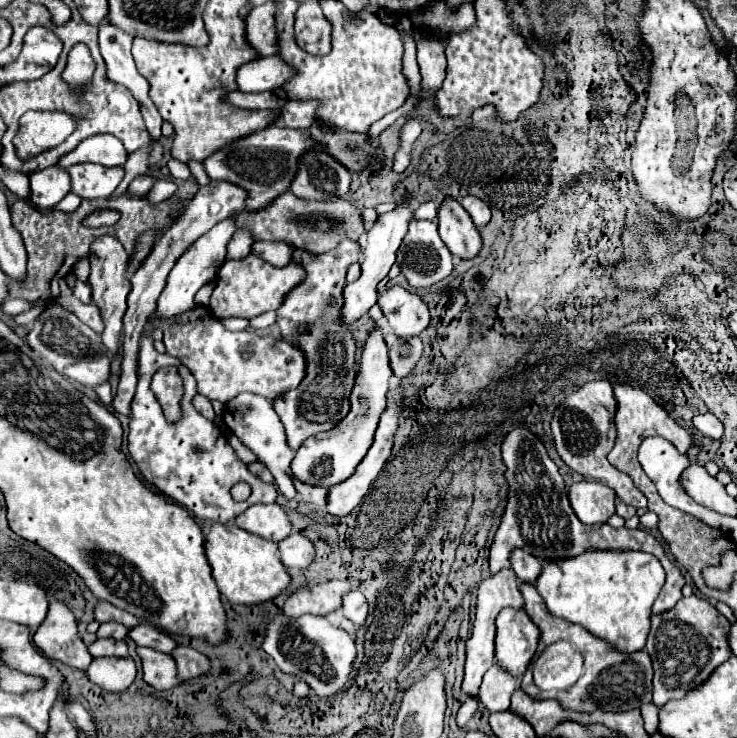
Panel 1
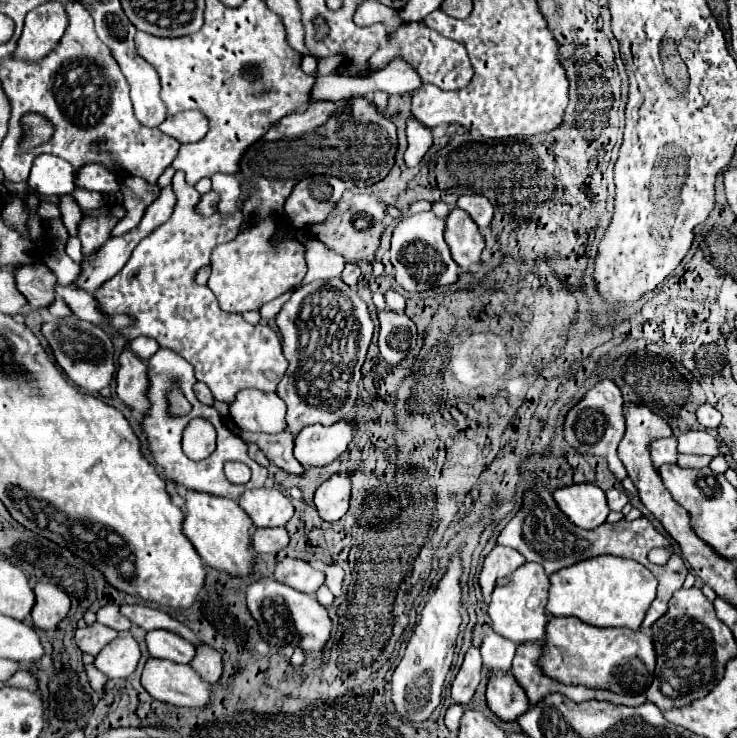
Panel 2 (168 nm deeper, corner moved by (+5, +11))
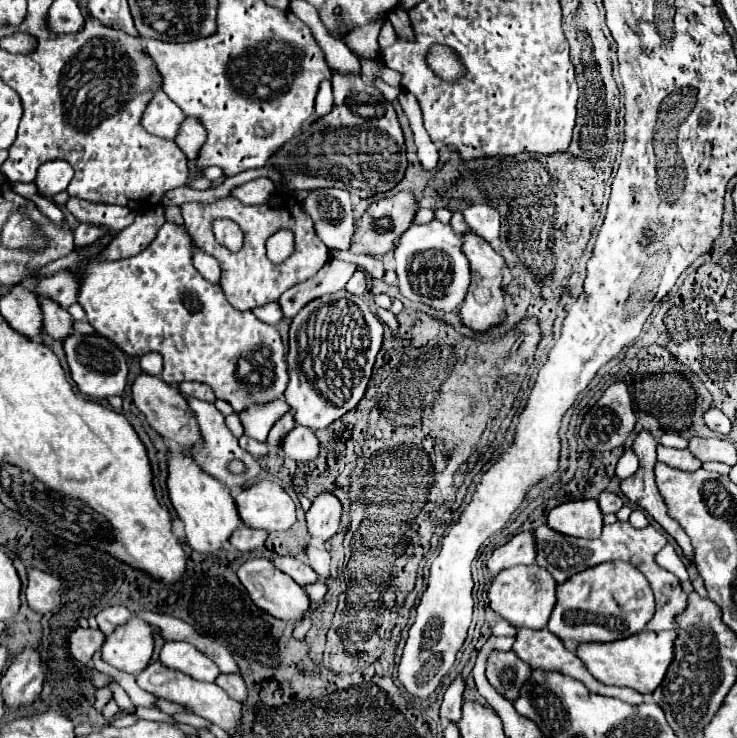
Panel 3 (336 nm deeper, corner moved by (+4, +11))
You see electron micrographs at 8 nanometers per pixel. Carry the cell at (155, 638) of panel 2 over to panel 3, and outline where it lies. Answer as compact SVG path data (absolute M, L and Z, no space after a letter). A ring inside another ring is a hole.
M165 642L159 660L165 666L173 670L181 670L201 682L215 682L219 676L217 664L213 664L207 656L201 656L201 652L197 652L191 644Z

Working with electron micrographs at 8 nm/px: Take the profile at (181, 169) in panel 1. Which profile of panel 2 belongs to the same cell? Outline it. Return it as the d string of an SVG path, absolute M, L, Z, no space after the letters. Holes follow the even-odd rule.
M176 170L172 178L172 186L176 192L176 206L170 220L158 226L150 236L146 236L134 248L128 264L114 278L104 282L100 290L94 292L96 300L100 300L100 308L104 308L104 312L108 314L124 312L136 318L136 326L122 330L126 340L134 340L136 336L150 336L162 348L170 348L176 354L180 354L184 360L188 360L194 366L196 378L212 390L216 400L232 404L232 398L242 388L258 388L262 392L274 392L276 384L282 380L288 368L288 360L284 358L280 338L276 336L276 332L270 326L248 324L240 314L224 312L218 306L218 300L208 286L194 284L196 270L210 264L212 248L232 240L238 234L238 226L242 224L242 212L238 210L232 216L214 214L212 218L202 218L194 212L194 206L200 200L200 194L194 190L194 186L188 186L184 182L184 172Z

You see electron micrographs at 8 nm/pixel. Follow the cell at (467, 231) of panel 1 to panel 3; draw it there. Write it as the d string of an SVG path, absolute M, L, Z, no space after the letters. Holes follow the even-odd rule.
M469 232L469 236L463 236L463 252L471 262L471 286L469 292L459 308L459 320L463 326L471 328L473 332L489 332L495 326L505 320L505 302L503 302L503 266L505 260L501 254L497 254L485 240L481 240L477 234Z

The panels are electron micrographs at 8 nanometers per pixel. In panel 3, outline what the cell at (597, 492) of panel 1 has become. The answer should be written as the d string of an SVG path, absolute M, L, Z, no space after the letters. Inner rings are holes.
M577 500L555 506L547 516L547 526L559 534L593 540L601 536L603 514L595 500Z

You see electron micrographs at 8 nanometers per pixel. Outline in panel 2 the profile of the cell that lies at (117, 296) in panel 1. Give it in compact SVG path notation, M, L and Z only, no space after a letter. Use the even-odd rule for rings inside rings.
M100 216L100 218L82 218L78 224L78 238L82 242L82 254L90 256L100 250L112 236L112 228L116 226L116 218Z

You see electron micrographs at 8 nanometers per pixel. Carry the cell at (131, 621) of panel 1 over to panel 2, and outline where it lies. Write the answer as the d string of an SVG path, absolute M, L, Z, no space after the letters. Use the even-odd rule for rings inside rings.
M128 606L128 618L132 624L144 628L144 630L152 630L152 628L164 628L164 630L170 630L170 632L176 632L178 636L182 636L184 640L192 642L192 644L198 644L200 640L194 636L194 632L180 624L178 620L174 620L172 616L168 616L166 612L162 610L156 610L156 608L148 608L148 606Z

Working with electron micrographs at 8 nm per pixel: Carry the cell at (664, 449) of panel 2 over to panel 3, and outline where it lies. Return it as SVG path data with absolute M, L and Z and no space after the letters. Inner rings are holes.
M663 434L661 436L661 444L663 446L671 446L671 448L681 448L681 450L687 448L687 440L681 438L679 434Z

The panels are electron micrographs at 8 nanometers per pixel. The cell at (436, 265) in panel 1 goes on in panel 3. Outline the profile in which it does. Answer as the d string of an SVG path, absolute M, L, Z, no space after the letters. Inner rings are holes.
M439 220L429 224L413 224L395 248L399 292L407 300L427 304L437 312L455 312L465 300L471 282L469 260L461 252L461 244L461 236L457 236L449 224Z

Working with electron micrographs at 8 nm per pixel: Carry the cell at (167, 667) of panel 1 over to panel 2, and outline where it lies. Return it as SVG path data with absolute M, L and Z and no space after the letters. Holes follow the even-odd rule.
M148 658L142 672L146 692L174 706L204 706L210 700L210 684L204 682L188 664Z

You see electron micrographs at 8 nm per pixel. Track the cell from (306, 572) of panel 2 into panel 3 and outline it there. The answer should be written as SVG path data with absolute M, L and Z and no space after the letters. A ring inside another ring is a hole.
M277 556L273 562L275 562L275 566L277 566L281 572L289 574L299 586L313 584L313 582L319 578L319 576L313 572L313 568L309 568L309 564L303 564L303 562L299 562L299 560L291 558L291 556Z

